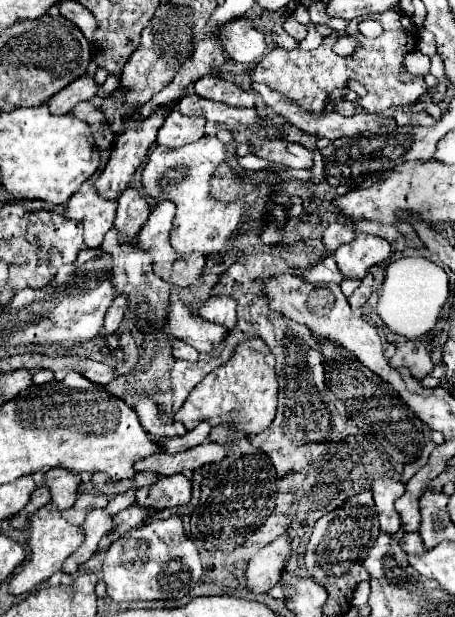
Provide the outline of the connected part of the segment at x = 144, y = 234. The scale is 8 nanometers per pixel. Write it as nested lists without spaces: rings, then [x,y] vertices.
[[[172,201],[158,203],[158,207],[154,207],[148,221],[144,223],[144,227],[138,233],[138,247],[148,249],[152,253],[152,265],[154,265],[154,273],[158,277],[162,277],[164,281],[168,281],[176,287],[188,287],[198,281],[198,277],[206,265],[206,257],[202,257],[202,253],[190,253],[190,257],[178,257],[178,253],[174,253],[174,247],[170,245],[170,229],[172,229],[174,215],[176,215],[176,205]]]

